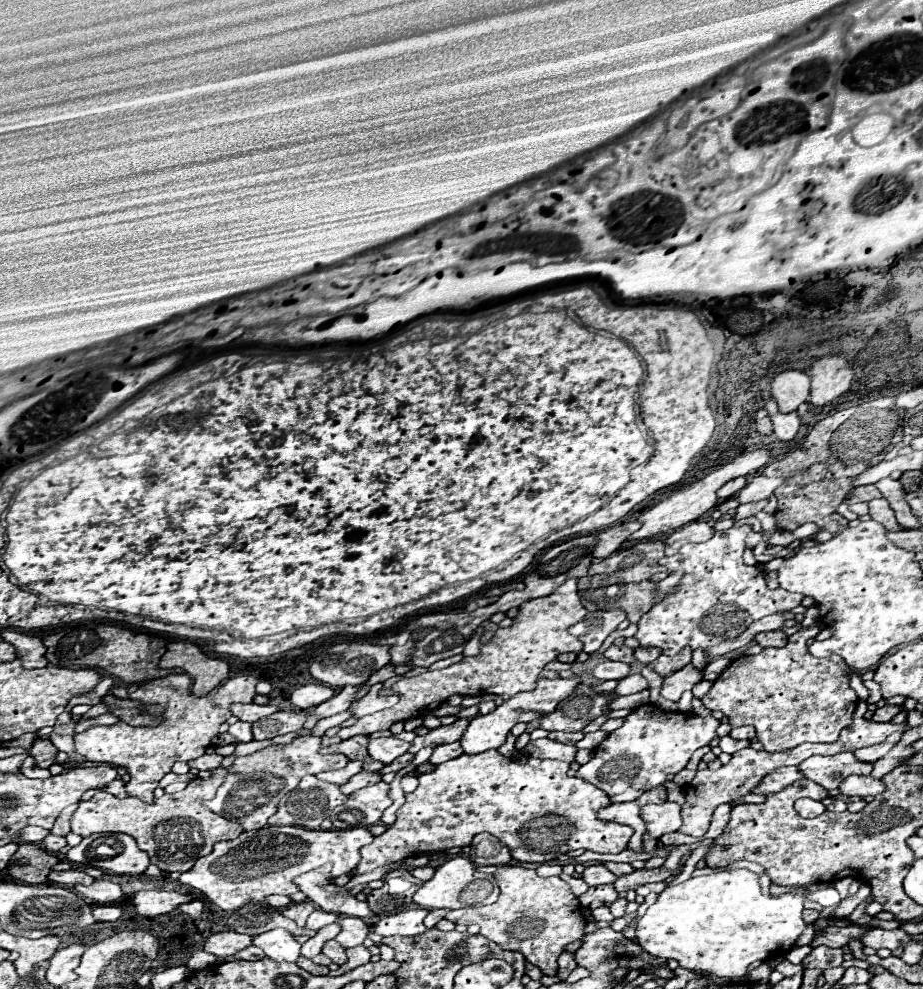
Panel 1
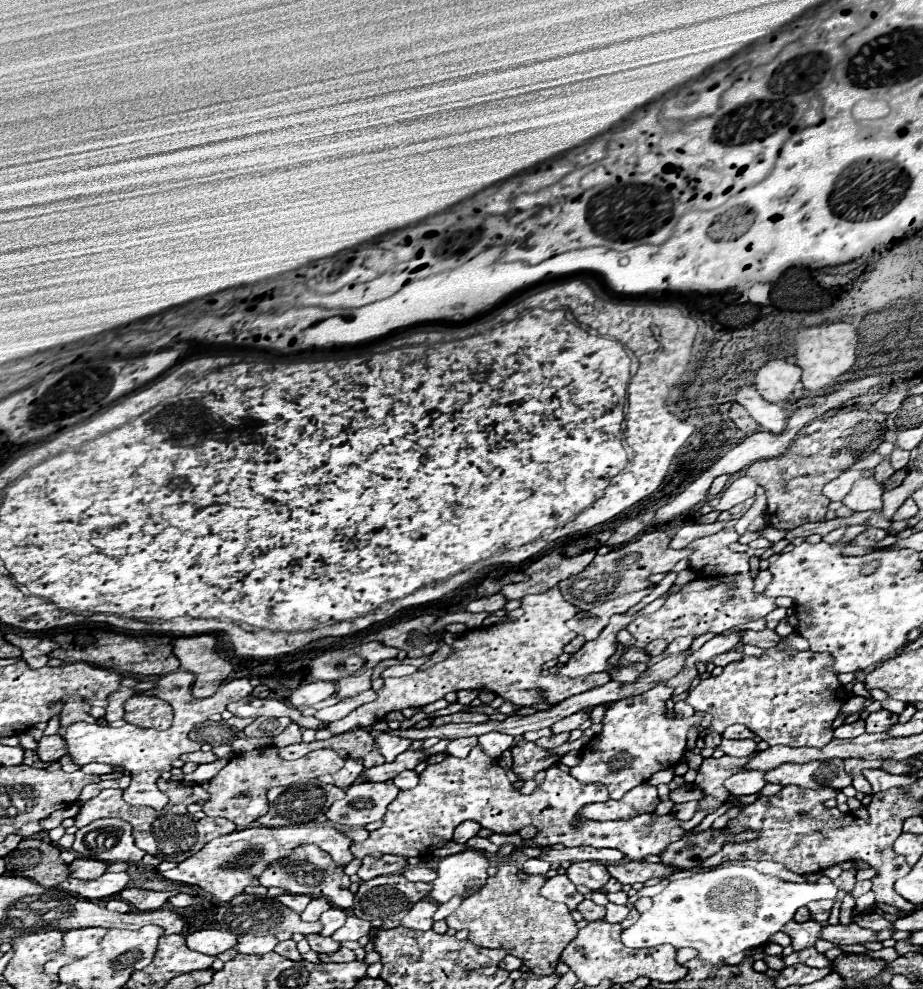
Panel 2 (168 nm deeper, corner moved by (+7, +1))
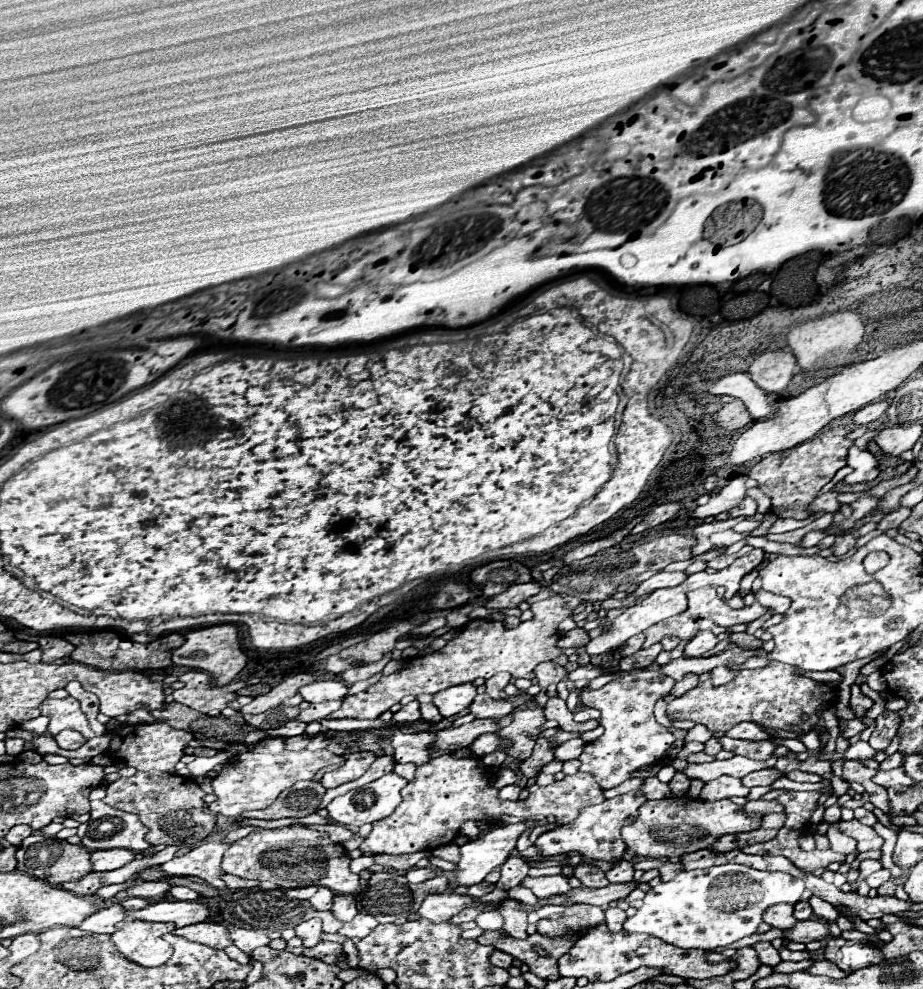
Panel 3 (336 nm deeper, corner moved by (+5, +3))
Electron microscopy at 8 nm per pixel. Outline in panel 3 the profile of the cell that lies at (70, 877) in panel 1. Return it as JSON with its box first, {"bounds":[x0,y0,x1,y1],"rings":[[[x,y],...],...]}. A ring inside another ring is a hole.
{"bounds":[92,848,136,872],"rings":[[[122,848],[98,850],[92,854],[92,864],[94,864],[94,870],[98,870],[98,872],[116,870],[116,868],[130,864],[134,858],[136,858],[136,854],[132,850],[122,850]]]}

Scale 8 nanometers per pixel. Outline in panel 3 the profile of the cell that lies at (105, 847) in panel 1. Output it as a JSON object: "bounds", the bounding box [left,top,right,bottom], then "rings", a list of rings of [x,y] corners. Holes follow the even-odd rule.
{"bounds":[78,800,150,852],"rings":[[[94,800],[92,802],[92,818],[86,824],[78,826],[78,836],[82,838],[82,846],[86,846],[88,850],[96,852],[96,850],[112,850],[112,848],[128,848],[134,852],[144,852],[150,848],[150,844],[146,842],[146,832],[148,828],[134,816],[128,814],[124,810],[112,808],[108,804],[104,804],[102,800]]]}

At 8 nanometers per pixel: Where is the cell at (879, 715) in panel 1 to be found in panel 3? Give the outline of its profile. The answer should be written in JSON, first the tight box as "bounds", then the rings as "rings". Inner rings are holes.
{"bounds":[868,712,900,750],"rings":[[[882,712],[878,718],[876,718],[876,728],[868,740],[868,744],[874,748],[874,750],[886,750],[896,734],[900,726],[900,718],[894,714],[894,712]]]}

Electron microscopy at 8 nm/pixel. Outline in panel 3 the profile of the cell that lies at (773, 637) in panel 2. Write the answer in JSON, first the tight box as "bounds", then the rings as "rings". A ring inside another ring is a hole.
{"bounds":[730,632,762,648],"rings":[[[746,632],[730,634],[730,642],[734,642],[734,644],[740,646],[740,648],[760,648],[760,646],[762,646],[762,640],[758,640],[756,636],[750,636],[750,634],[746,634]]]}

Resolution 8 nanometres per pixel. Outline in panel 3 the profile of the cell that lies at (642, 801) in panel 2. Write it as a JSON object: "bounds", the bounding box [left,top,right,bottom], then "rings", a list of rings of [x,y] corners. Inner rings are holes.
{"bounds":[534,792,646,862],"rings":[[[626,792],[622,796],[604,800],[602,804],[586,806],[586,808],[582,808],[582,812],[578,814],[576,820],[540,834],[538,840],[534,842],[534,846],[538,848],[542,858],[566,856],[570,852],[578,852],[582,858],[618,862],[618,860],[622,860],[622,854],[626,850],[626,844],[620,838],[620,830],[622,830],[622,826],[626,826],[638,818],[638,808],[642,806],[642,802],[646,802],[646,796],[642,792]]]}

